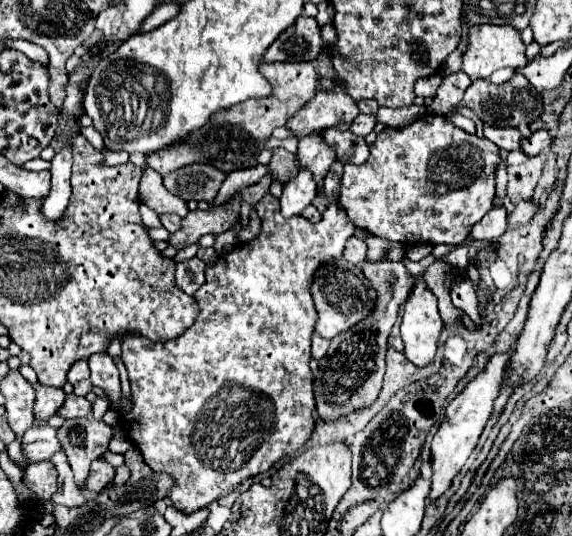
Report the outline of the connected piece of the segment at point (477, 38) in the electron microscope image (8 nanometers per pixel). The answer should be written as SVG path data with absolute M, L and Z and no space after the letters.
M473 25L471 27L471 45L463 57L463 73L471 79L489 79L493 71L503 67L521 69L527 65L525 43L521 33L511 25Z

